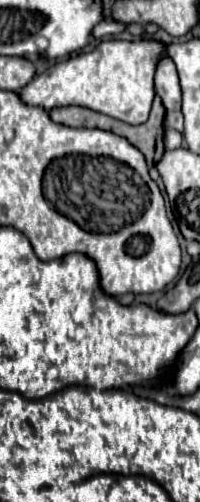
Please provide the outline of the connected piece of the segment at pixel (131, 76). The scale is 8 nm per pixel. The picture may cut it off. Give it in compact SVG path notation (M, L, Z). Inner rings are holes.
M156 39L102 41L94 51L60 61L42 75L36 75L20 91L20 97L24 103L40 105L46 111L62 105L82 105L118 121L138 125L148 119L154 101L154 67L158 67L158 51L166 51L166 45Z

